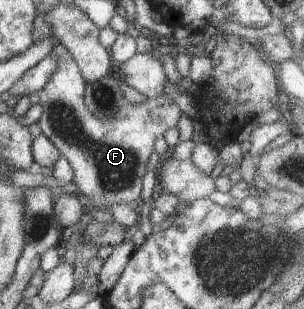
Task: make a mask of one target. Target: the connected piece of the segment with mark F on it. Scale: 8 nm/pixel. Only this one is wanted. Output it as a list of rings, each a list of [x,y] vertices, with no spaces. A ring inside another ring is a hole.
[[[59,42],[49,56],[57,60],[57,68],[40,90],[43,112],[37,123],[73,168],[73,182],[83,204],[89,210],[109,211],[113,205],[140,201],[143,176],[156,160],[155,140],[186,120],[179,105],[168,94],[141,104],[124,100],[115,116],[99,120],[85,104],[86,82],[69,50]]]

